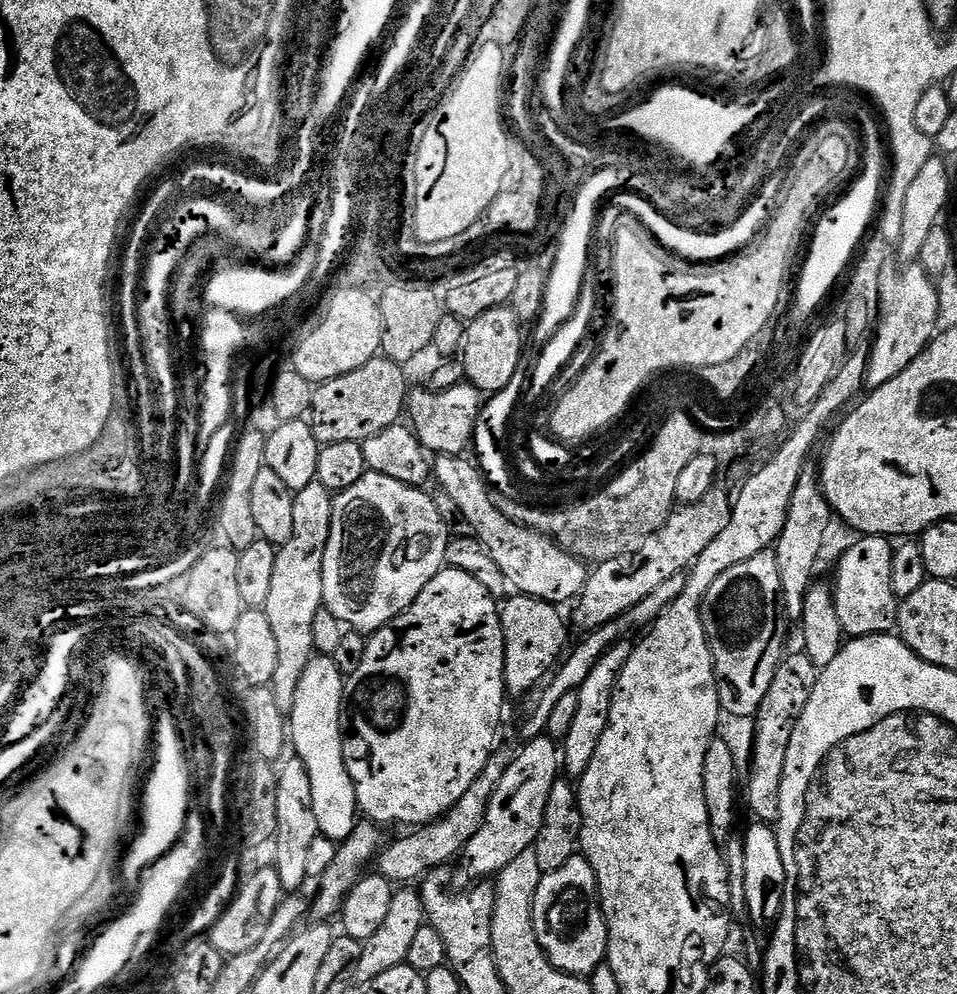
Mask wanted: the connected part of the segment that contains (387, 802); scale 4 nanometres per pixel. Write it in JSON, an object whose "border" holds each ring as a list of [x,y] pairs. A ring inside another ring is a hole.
{"border":[[[443,567],[439,574],[428,583],[426,590],[422,590],[422,594],[418,594],[418,598],[414,598],[414,602],[404,611],[398,618],[394,618],[385,628],[379,628],[376,632],[371,633],[367,637],[368,645],[366,646],[366,655],[362,657],[362,666],[358,666],[358,670],[354,670],[354,674],[350,674],[346,678],[344,685],[344,710],[342,713],[342,731],[344,733],[344,761],[346,762],[346,770],[350,774],[350,778],[354,782],[354,790],[356,791],[356,802],[359,811],[363,813],[367,819],[373,824],[387,826],[387,824],[416,824],[412,826],[427,826],[433,820],[440,819],[457,804],[462,798],[462,794],[466,794],[466,790],[470,790],[470,786],[474,786],[474,782],[482,774],[482,770],[488,764],[488,759],[498,747],[496,741],[496,731],[500,728],[500,719],[504,716],[504,700],[506,701],[506,689],[504,687],[504,635],[502,634],[502,622],[500,621],[500,608],[498,607],[497,597],[488,593],[486,586],[482,586],[482,582],[478,582],[478,578],[470,578],[470,574],[466,574],[457,568]]]}

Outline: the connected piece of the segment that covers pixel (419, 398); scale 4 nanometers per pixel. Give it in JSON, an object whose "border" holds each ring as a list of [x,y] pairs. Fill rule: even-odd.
{"border":[[[467,382],[433,392],[421,386],[407,393],[406,416],[420,444],[436,456],[458,456],[467,453],[476,435],[476,421],[482,411],[482,393]]]}

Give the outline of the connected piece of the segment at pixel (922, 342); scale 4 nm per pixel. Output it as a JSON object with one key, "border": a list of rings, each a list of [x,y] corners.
{"border":[[[890,262],[880,271],[880,310],[878,319],[880,325],[876,324],[876,341],[868,352],[868,373],[866,375],[866,384],[869,389],[875,390],[890,382],[890,378],[898,378],[918,354],[927,348],[928,341],[932,339],[936,330],[936,318],[938,316],[939,294],[937,292],[937,281],[928,275],[926,269],[919,262],[909,263],[904,268],[895,268],[895,263]]]}

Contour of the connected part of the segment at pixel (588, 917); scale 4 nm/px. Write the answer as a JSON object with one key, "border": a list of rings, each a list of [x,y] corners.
{"border":[[[577,854],[566,862],[566,866],[553,872],[545,872],[538,882],[538,890],[534,894],[532,907],[534,934],[548,955],[548,961],[558,970],[571,976],[591,977],[592,971],[605,963],[608,955],[608,927],[604,921],[604,912],[600,908],[600,891],[596,885],[596,875],[588,859]]]}

